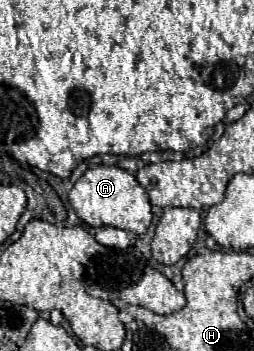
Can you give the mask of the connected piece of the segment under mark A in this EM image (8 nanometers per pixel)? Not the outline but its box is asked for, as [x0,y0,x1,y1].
[68,165,152,233]

